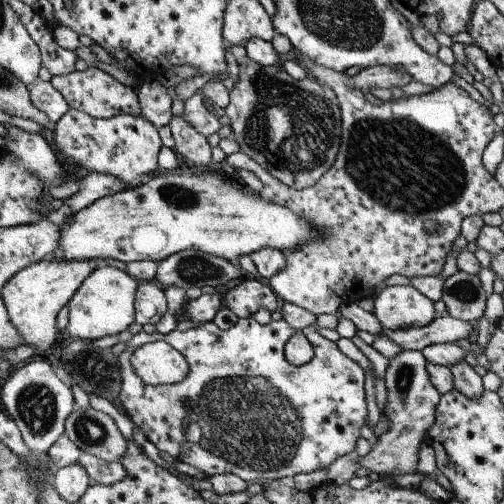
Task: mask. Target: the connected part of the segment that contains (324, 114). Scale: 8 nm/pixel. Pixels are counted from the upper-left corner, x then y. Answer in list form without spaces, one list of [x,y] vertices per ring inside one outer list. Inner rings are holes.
[[[232,45],[230,50],[240,70],[237,74],[238,81],[230,92],[230,102],[225,108],[225,114],[231,122],[232,138],[238,141],[244,154],[286,186],[303,189],[316,184],[320,177],[330,170],[340,148],[342,125],[338,103],[326,98],[322,85],[310,76],[303,81],[296,81],[278,64],[267,67],[256,64],[242,45]]]

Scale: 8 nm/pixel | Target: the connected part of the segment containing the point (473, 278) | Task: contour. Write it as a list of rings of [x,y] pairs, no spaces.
[[[457,271],[444,281],[443,287],[441,299],[450,316],[467,323],[483,316],[488,296],[477,275]]]

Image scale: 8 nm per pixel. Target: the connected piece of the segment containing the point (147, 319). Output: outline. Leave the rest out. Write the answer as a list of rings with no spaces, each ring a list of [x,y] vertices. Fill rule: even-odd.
[[[152,280],[138,282],[135,296],[135,321],[142,326],[156,324],[167,311],[167,298],[164,288]]]

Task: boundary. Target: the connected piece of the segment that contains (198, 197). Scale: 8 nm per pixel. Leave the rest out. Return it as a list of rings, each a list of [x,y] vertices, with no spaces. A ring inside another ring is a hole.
[[[185,166],[149,176],[144,183],[126,188],[119,193],[103,196],[89,207],[72,214],[70,222],[65,221],[59,230],[59,248],[53,259],[70,261],[95,260],[134,261],[151,260],[159,263],[171,254],[186,249],[196,249],[208,254],[237,262],[238,256],[256,252],[264,247],[278,250],[299,247],[310,239],[319,239],[317,229],[303,218],[296,216],[289,208],[266,202],[258,192],[250,193],[247,188],[229,182],[220,175],[211,173],[190,175]]]

